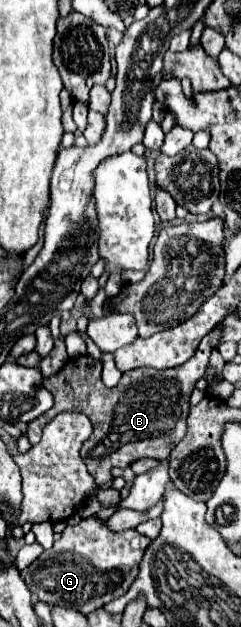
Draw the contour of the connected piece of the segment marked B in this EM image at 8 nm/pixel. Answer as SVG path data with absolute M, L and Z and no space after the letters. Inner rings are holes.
M222 326L204 336L196 354L186 364L168 370L136 368L132 372L124 372L114 388L106 388L102 384L102 364L92 356L68 360L58 374L44 378L44 388L52 392L54 406L26 426L28 442L36 446L42 438L42 428L60 412L82 412L94 424L92 436L84 442L82 458L88 466L88 472L96 478L96 482L100 482L100 486L108 486L112 482L112 468L126 468L140 458L166 460L172 448L186 434L190 394L194 384L208 368L210 354L220 340L220 330Z

